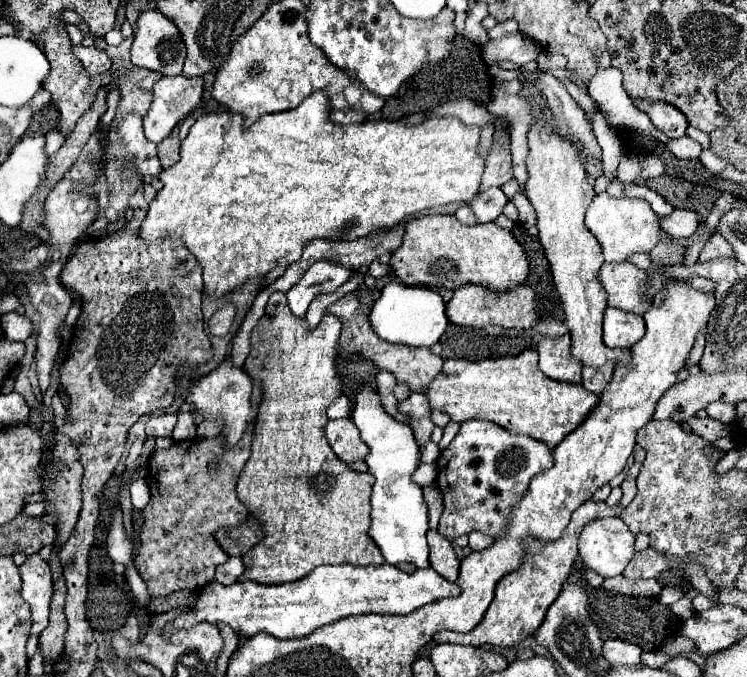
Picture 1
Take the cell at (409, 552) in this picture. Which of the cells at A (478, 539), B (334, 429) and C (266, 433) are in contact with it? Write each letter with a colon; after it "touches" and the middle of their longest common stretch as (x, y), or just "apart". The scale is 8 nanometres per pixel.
A: apart
B: touches (361, 437)
C: touches (370, 519)

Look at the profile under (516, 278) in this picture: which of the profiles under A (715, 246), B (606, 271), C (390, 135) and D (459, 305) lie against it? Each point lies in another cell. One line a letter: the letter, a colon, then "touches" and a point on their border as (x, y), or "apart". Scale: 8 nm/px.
A: apart
B: apart
C: touches (413, 216)
D: touches (489, 288)

